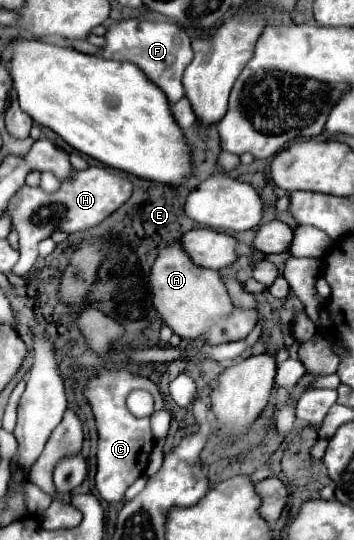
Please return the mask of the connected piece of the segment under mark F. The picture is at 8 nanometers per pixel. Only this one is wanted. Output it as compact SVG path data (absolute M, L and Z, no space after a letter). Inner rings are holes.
M126 19L114 23L108 27L106 47L102 51L102 57L138 65L140 71L166 95L170 105L184 97L182 75L188 63L192 61L192 49L190 49L188 33L176 23L156 23L156 21L138 21L138 19Z

